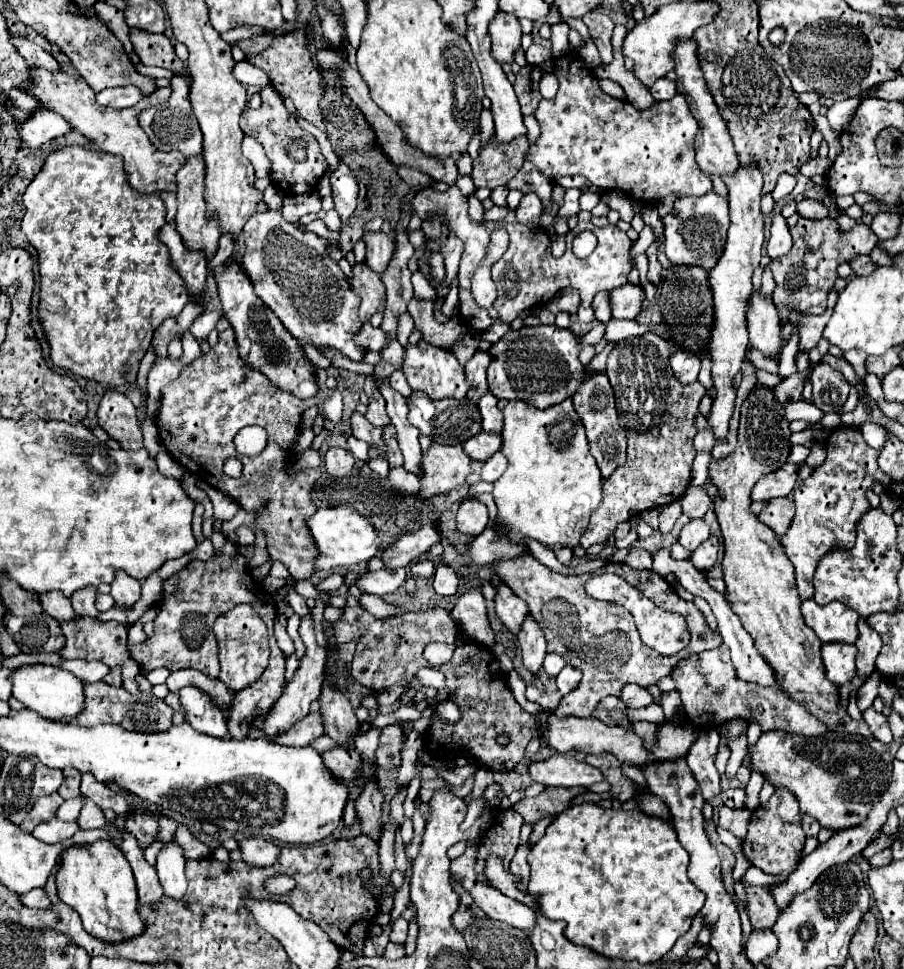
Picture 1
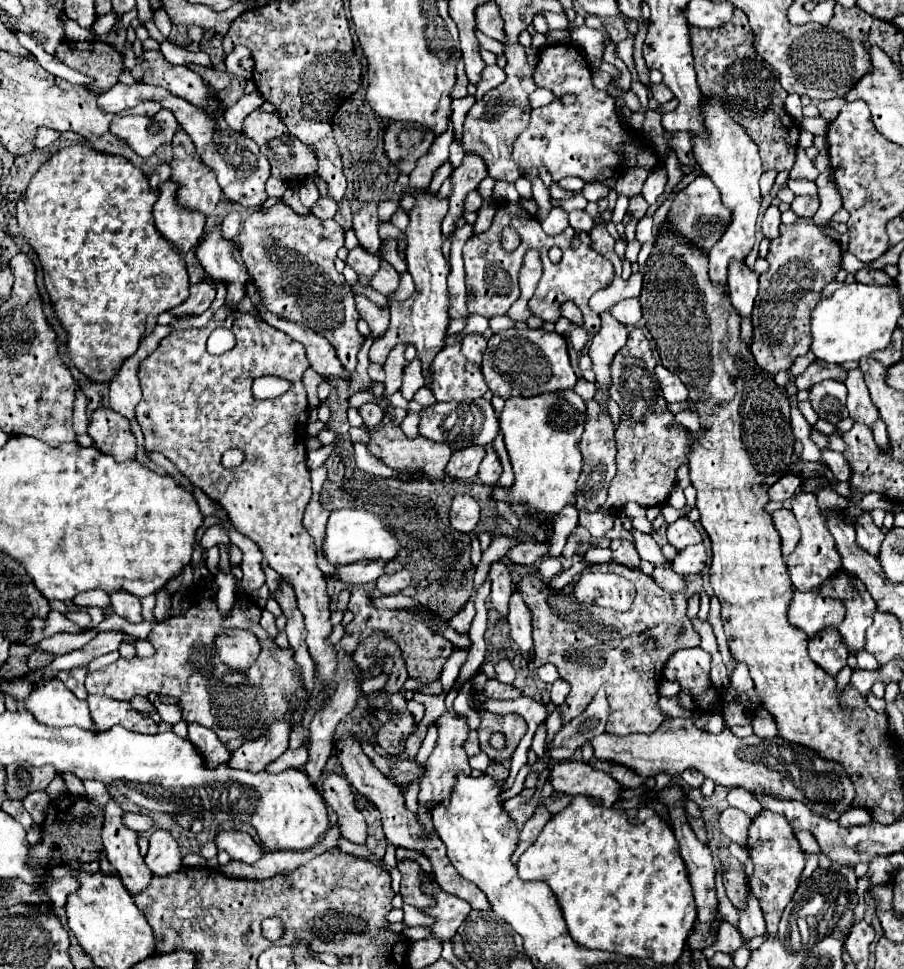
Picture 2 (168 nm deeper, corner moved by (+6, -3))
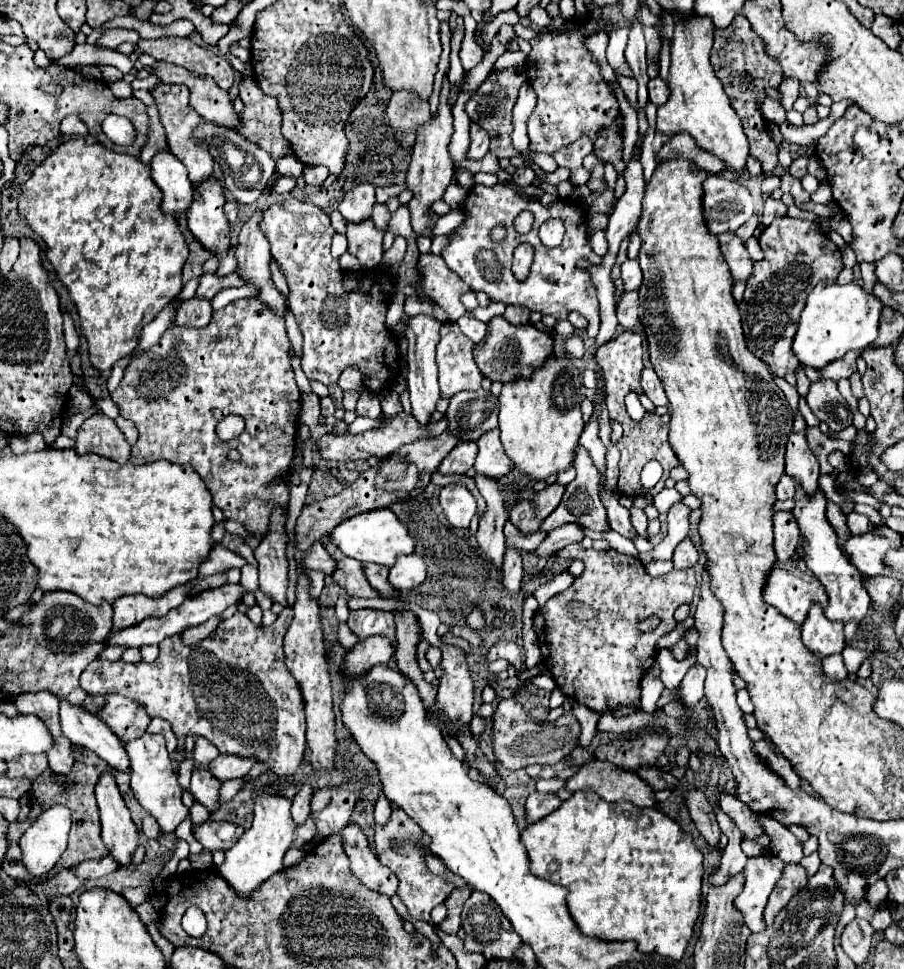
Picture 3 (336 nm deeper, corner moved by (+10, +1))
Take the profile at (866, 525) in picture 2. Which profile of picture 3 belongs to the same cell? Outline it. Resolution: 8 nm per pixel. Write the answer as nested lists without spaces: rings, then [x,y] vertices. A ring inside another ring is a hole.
[[[852,512],[848,516],[848,528],[850,528],[852,534],[864,534],[864,532],[870,532],[872,530],[872,522],[868,520],[868,516],[858,514],[858,512]]]

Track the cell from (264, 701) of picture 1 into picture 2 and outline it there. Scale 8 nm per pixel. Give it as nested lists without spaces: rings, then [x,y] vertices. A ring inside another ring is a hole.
[[[202,592],[192,600],[192,606],[184,614],[176,614],[162,624],[156,624],[148,636],[148,642],[156,648],[150,658],[118,658],[108,664],[106,670],[96,670],[86,676],[88,694],[100,694],[116,700],[130,700],[134,694],[164,694],[176,696],[180,700],[182,716],[188,722],[198,722],[202,726],[212,728],[222,744],[234,752],[246,740],[258,738],[268,730],[268,726],[284,718],[290,710],[290,702],[294,702],[294,720],[298,724],[302,720],[308,694],[304,692],[300,672],[292,660],[292,652],[284,652],[276,646],[274,640],[260,626],[262,610],[250,596],[236,596],[234,608],[228,616],[222,616],[218,610],[218,602],[202,600]],[[222,628],[246,628],[254,632],[262,646],[262,656],[254,662],[254,666],[244,674],[232,674],[216,656],[212,648],[212,640]]]

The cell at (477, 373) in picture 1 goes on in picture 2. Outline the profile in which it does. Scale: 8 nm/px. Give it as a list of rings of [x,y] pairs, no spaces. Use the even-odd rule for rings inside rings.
[[[470,334],[464,338],[462,342],[462,354],[466,356],[466,360],[470,360],[472,364],[480,364],[482,356],[486,350],[486,340],[478,334]]]

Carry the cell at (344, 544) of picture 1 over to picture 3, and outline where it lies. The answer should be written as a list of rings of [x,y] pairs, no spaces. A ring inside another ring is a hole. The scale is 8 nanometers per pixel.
[[[390,508],[364,512],[358,516],[352,516],[350,520],[344,520],[338,524],[332,532],[332,542],[350,558],[356,558],[360,562],[374,562],[382,566],[392,566],[400,554],[412,554],[414,552],[414,538],[410,536],[408,528],[398,520],[398,516]]]

